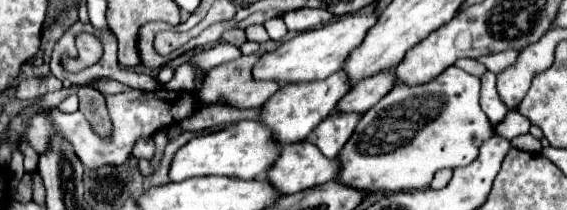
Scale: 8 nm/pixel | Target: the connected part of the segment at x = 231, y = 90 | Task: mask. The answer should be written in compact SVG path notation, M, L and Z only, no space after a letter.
M255 51L251 55L241 55L237 61L219 65L217 69L211 69L209 75L205 77L205 83L201 87L201 91L197 91L195 95L203 101L203 103L217 103L219 99L225 99L227 105L231 107L241 107L241 109L249 109L249 107L263 107L265 101L281 87L279 81L257 81L253 77L253 65L261 59L263 51Z

